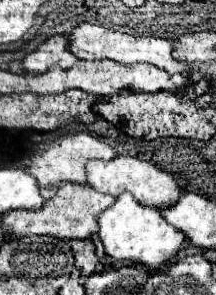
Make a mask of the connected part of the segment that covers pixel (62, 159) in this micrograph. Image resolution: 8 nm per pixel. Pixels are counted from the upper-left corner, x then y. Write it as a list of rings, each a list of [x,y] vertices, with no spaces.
[[[76,132],[76,134],[66,134],[54,140],[54,144],[50,144],[48,148],[36,152],[32,156],[30,162],[30,174],[38,180],[40,186],[40,194],[48,200],[56,194],[58,184],[60,182],[78,182],[78,184],[86,184],[86,162],[88,160],[112,160],[116,158],[118,152],[114,148],[110,148],[108,144],[96,140],[92,134],[86,132]]]

